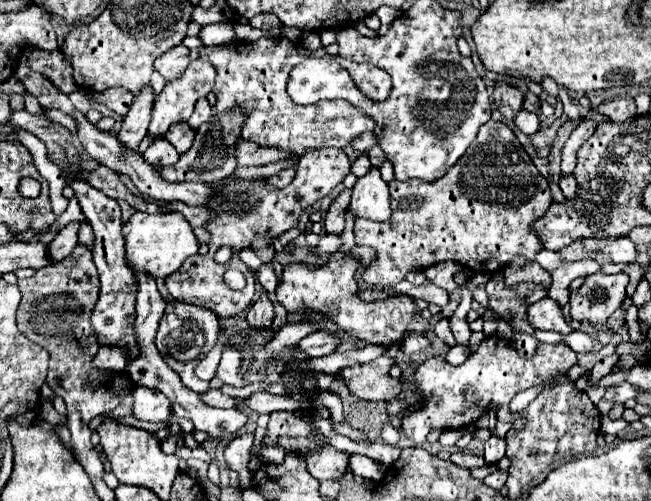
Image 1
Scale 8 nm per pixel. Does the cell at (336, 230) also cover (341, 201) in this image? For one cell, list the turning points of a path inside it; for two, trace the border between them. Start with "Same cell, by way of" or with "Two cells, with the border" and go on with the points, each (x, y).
Same cell, by way of (332, 223)

